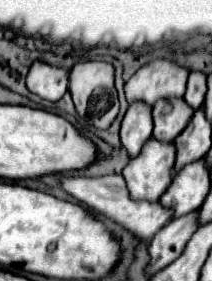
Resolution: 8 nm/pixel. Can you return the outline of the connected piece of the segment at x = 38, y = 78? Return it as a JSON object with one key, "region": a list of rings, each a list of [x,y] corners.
{"region":[[[35,61],[27,75],[27,89],[41,99],[59,101],[67,93],[67,71]]]}

